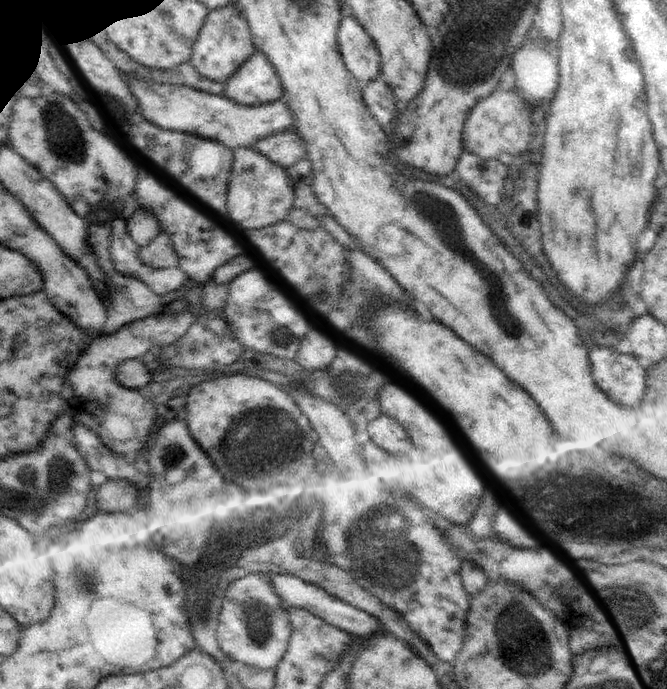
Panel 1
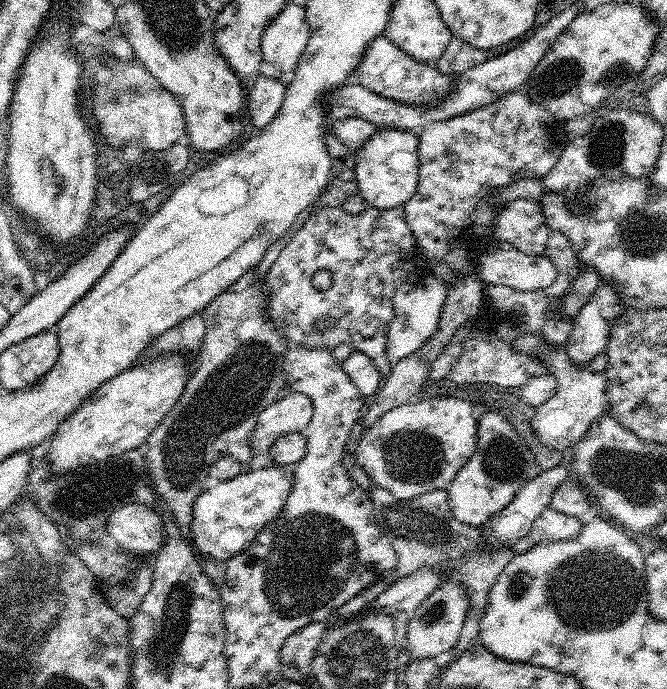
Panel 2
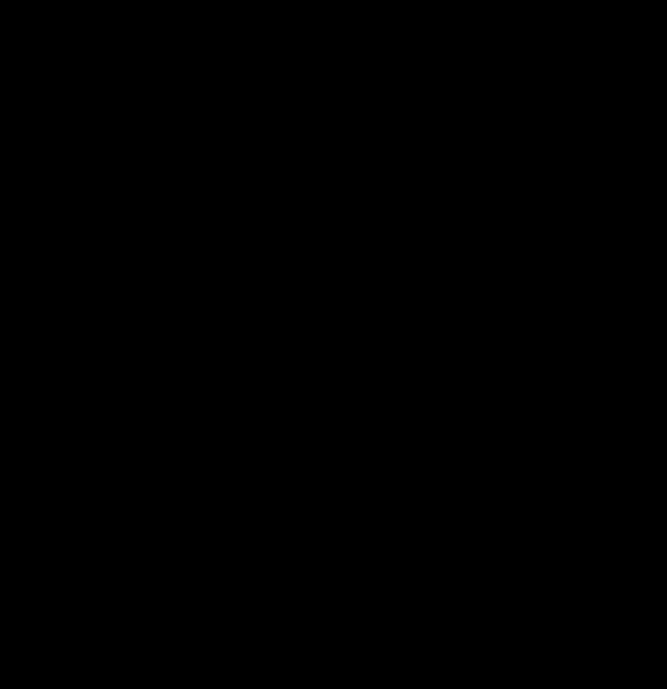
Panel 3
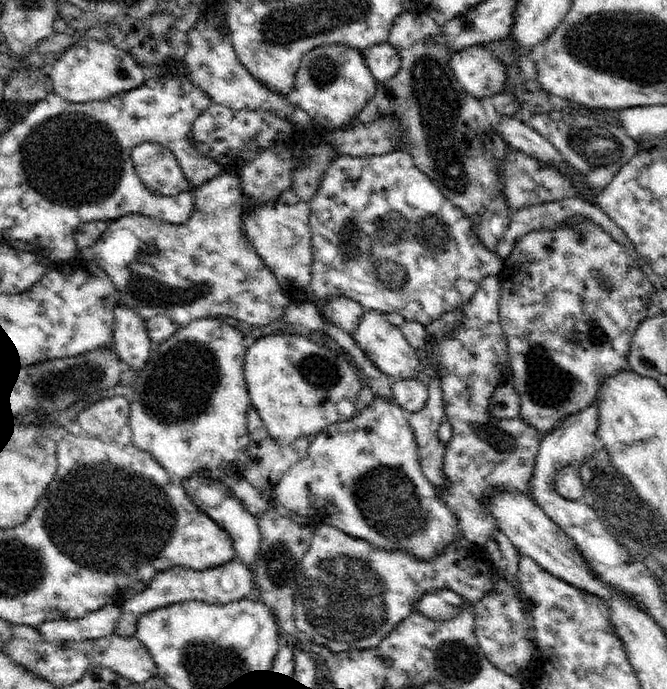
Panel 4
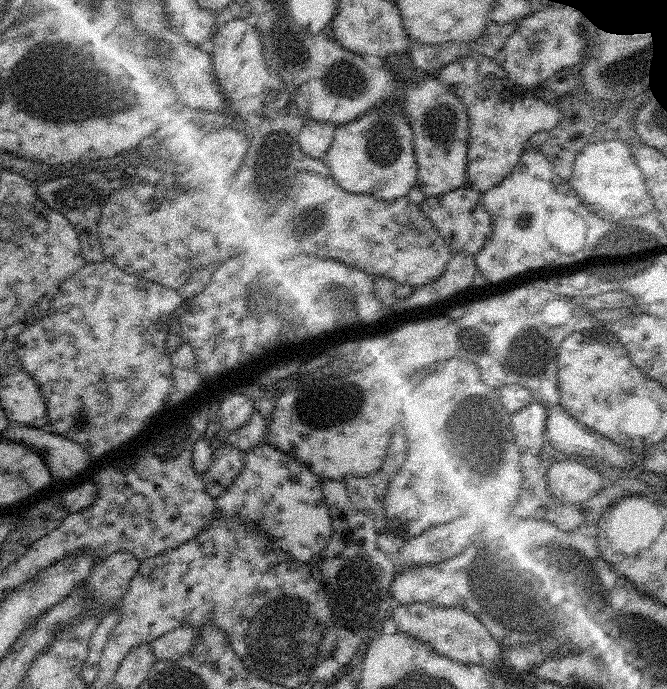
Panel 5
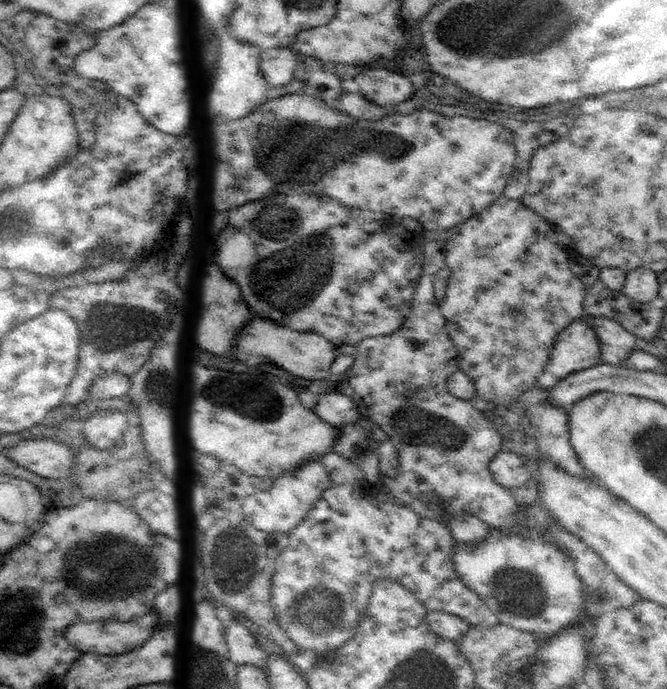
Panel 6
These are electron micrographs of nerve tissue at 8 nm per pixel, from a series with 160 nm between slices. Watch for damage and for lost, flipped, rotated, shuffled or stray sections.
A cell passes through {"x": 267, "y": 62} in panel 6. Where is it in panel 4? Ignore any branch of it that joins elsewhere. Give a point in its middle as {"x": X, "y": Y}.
{"x": 384, "y": 61}

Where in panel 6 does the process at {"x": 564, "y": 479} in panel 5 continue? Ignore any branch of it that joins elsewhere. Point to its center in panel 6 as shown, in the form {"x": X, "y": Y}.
{"x": 43, "y": 457}

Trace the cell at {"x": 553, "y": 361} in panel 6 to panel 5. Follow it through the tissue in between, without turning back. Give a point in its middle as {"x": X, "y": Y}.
{"x": 18, "y": 395}

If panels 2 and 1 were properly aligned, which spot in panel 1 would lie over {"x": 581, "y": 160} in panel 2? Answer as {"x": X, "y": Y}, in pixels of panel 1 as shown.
{"x": 93, "y": 148}

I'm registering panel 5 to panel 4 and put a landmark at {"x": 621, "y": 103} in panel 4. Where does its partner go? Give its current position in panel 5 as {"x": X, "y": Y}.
{"x": 71, "y": 149}

